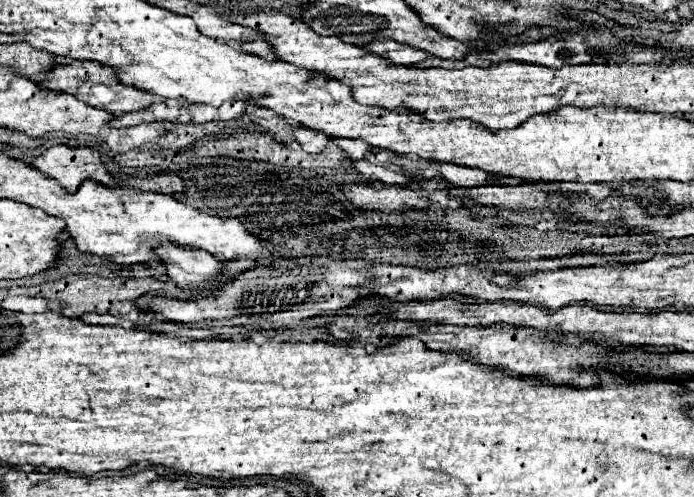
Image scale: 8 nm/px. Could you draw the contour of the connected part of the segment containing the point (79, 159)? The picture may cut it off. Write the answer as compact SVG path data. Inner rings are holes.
M53 145L35 159L35 165L45 175L59 181L65 191L77 191L81 181L93 179L103 185L115 185L107 173L101 155L93 147Z

